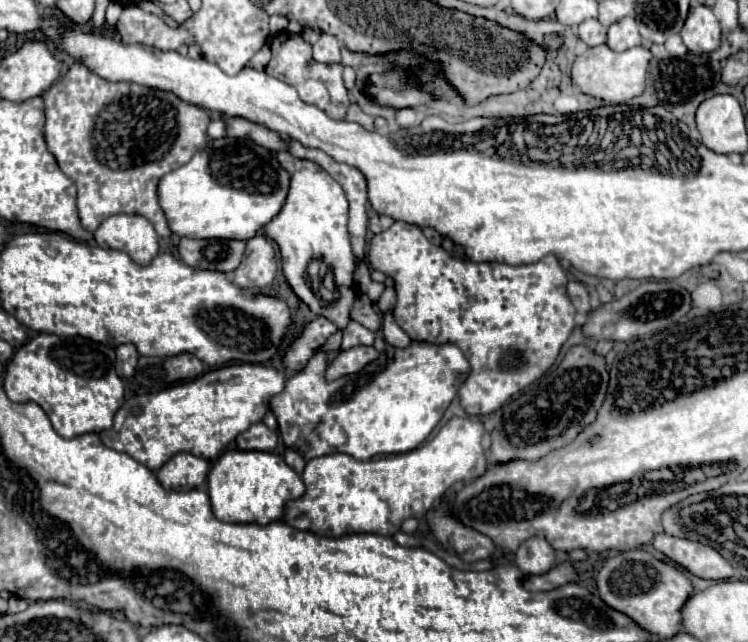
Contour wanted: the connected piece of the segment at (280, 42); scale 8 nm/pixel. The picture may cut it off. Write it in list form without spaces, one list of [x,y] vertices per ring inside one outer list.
[[[280,32],[272,38],[270,42],[272,46],[272,60],[270,60],[270,72],[272,76],[292,84],[300,98],[308,104],[318,106],[320,110],[324,110],[330,118],[342,120],[350,100],[348,100],[348,90],[342,82],[342,64],[320,64],[316,60],[312,60],[312,48],[308,42],[304,42],[304,38],[300,34],[292,34],[292,32]]]

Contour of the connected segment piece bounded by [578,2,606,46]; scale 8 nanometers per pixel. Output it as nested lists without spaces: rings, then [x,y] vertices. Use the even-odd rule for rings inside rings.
[[[598,2],[598,14],[596,18],[590,18],[590,20],[584,20],[578,28],[578,36],[582,42],[586,42],[588,46],[600,46],[606,42],[606,26],[602,26],[598,22],[598,16],[600,16],[600,2]]]

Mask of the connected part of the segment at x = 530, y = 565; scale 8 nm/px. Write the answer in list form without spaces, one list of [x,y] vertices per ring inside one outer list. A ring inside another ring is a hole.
[[[528,538],[520,544],[514,562],[524,574],[544,574],[556,564],[556,554],[544,538]]]

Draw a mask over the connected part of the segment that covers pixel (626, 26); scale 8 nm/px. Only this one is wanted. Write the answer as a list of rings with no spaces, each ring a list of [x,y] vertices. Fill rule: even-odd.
[[[626,16],[626,18],[618,20],[618,22],[614,22],[614,24],[608,28],[608,42],[606,42],[606,44],[608,44],[614,52],[624,52],[624,50],[634,48],[634,46],[642,46],[652,52],[652,48],[656,46],[654,42],[642,38],[640,26],[636,26],[634,16]],[[644,42],[648,42],[650,46],[644,46]]]

